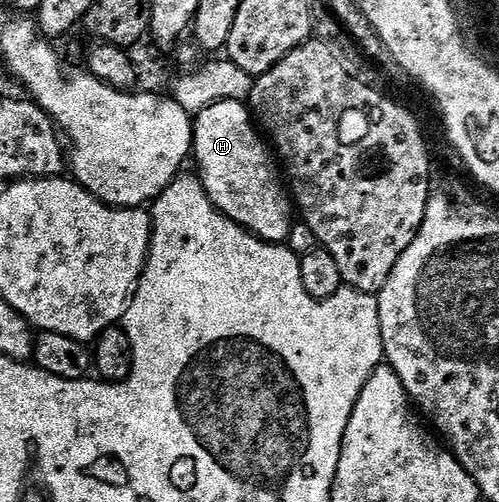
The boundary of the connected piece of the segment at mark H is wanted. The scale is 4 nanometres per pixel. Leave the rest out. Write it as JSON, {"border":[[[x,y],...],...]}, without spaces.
{"border":[[[221,97],[210,105],[204,106],[195,115],[191,155],[194,160],[197,158],[197,167],[201,170],[199,178],[209,195],[209,200],[227,218],[265,243],[281,245],[288,240],[295,222],[295,204],[287,190],[286,180],[275,162],[274,152],[271,150],[270,144],[263,138],[250,108],[244,102]]]}

